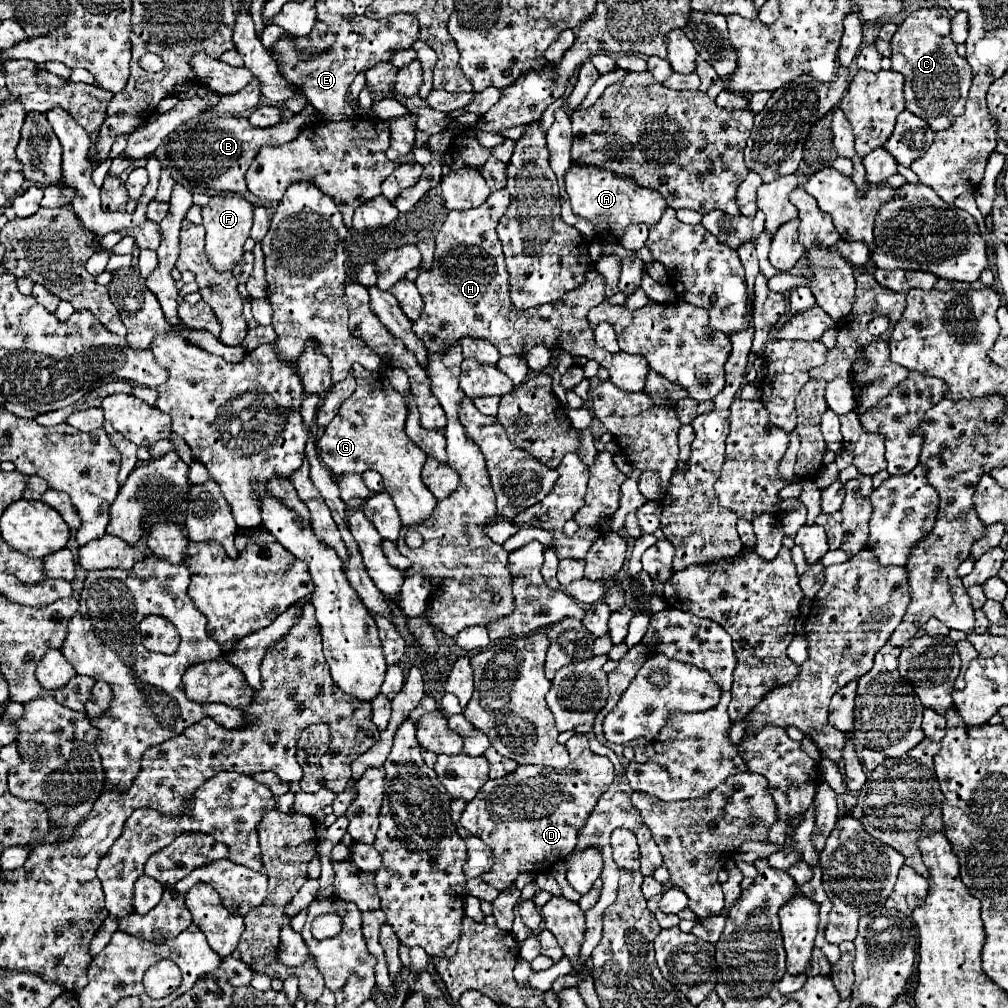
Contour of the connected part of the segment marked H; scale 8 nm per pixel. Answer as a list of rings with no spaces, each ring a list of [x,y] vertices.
[[[505,189],[495,191],[489,195],[489,199],[477,207],[477,209],[463,209],[463,211],[449,211],[439,235],[437,235],[437,249],[435,249],[435,263],[429,271],[421,271],[415,285],[425,301],[423,313],[421,317],[413,323],[413,333],[423,341],[423,345],[427,347],[427,351],[431,355],[439,355],[443,357],[447,347],[451,347],[455,341],[463,339],[463,337],[475,337],[475,339],[487,339],[491,341],[497,349],[499,355],[525,355],[531,347],[535,345],[545,345],[549,349],[565,349],[569,353],[573,353],[573,357],[583,355],[587,359],[595,359],[599,365],[607,367],[611,371],[611,381],[627,391],[643,391],[645,387],[645,375],[649,371],[649,365],[645,361],[643,355],[629,355],[625,351],[617,351],[617,353],[609,353],[605,349],[601,349],[595,343],[593,337],[593,329],[589,327],[587,321],[587,313],[591,307],[599,305],[605,301],[605,281],[599,273],[595,273],[595,269],[591,269],[591,273],[587,273],[587,281],[583,283],[583,287],[577,287],[569,293],[565,293],[561,299],[541,305],[541,307],[533,307],[527,311],[519,311],[513,307],[511,299],[509,299],[509,279],[507,279],[507,267],[505,267],[505,255],[501,249],[501,243],[497,239],[497,223],[499,219],[505,215],[509,207],[509,193]]]

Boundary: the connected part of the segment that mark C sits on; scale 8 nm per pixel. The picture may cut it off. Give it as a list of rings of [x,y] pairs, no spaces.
[[[925,7],[905,17],[891,39],[891,69],[905,77],[907,111],[925,119],[933,131],[947,129],[947,125],[951,125],[951,121],[963,113],[973,77],[965,57],[957,55],[949,29],[951,19],[945,7]]]

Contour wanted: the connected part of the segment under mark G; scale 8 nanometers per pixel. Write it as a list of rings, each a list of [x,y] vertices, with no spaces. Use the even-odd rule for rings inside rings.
[[[353,365],[351,371],[357,387],[319,439],[319,457],[333,475],[363,473],[365,469],[381,473],[385,491],[395,501],[401,523],[419,525],[431,517],[437,501],[421,481],[427,455],[417,445],[411,445],[411,439],[405,435],[407,405],[403,395],[391,387],[385,373],[371,373],[361,365]]]

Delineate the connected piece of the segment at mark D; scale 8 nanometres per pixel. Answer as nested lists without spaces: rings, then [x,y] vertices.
[[[575,735],[565,743],[571,763],[565,769],[543,769],[537,765],[519,765],[513,773],[507,773],[505,777],[489,779],[481,791],[475,795],[473,801],[467,803],[461,825],[481,837],[491,849],[493,849],[493,869],[483,875],[483,881],[493,885],[499,891],[505,891],[513,885],[517,875],[521,873],[541,873],[551,869],[557,861],[563,861],[567,853],[577,843],[577,831],[585,825],[585,819],[589,817],[591,809],[595,807],[601,793],[607,791],[607,787],[613,783],[613,763],[607,757],[595,755],[589,749],[589,737],[587,735]]]

